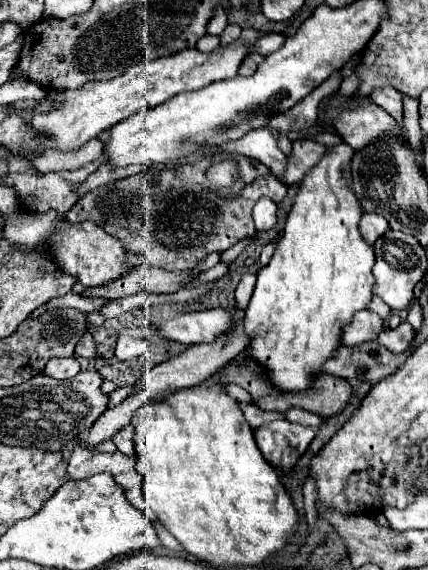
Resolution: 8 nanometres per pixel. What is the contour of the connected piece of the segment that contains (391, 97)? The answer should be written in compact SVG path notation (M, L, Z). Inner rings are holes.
M380 87L376 91L372 91L370 99L380 105L382 109L386 109L396 121L402 119L402 93L396 91L394 87Z

